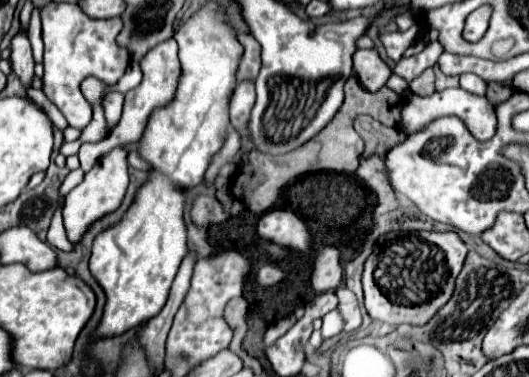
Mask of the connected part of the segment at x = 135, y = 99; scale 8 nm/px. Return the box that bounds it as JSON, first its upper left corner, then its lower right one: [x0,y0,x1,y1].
[98,39,180,145]

